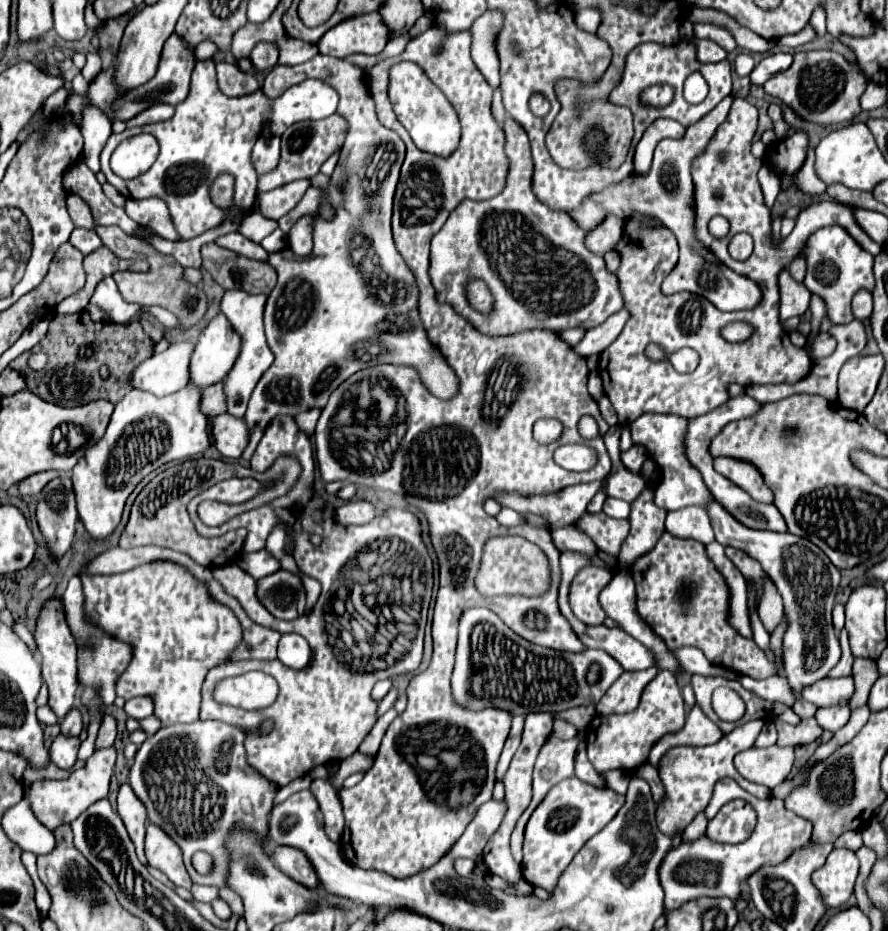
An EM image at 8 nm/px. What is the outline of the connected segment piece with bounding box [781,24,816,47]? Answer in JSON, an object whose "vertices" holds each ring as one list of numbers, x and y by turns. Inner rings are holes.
{"vertices":[[808,24,804,30,800,30,800,32,794,34,794,36,783,36,781,38,781,44,784,46,797,47,806,44,806,42,810,42,810,40,814,40,814,38,816,38,816,32,814,32,812,26]]}

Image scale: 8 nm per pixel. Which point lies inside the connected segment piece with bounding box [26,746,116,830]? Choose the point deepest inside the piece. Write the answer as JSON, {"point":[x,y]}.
{"point":[55,802]}

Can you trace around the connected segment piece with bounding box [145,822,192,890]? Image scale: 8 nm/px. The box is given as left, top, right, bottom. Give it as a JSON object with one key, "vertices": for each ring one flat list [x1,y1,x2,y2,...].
{"vertices":[[147,822,145,846,146,858,150,866,162,870,176,886,182,886,188,890,192,888,192,880,184,868,178,844,172,842,172,838,164,834,164,830,160,830,158,826,152,826,151,822]]}

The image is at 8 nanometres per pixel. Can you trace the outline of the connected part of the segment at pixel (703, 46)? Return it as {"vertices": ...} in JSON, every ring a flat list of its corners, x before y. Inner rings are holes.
{"vertices":[[698,40,698,60,700,62,720,62,728,54,722,46,718,46,712,40]]}

